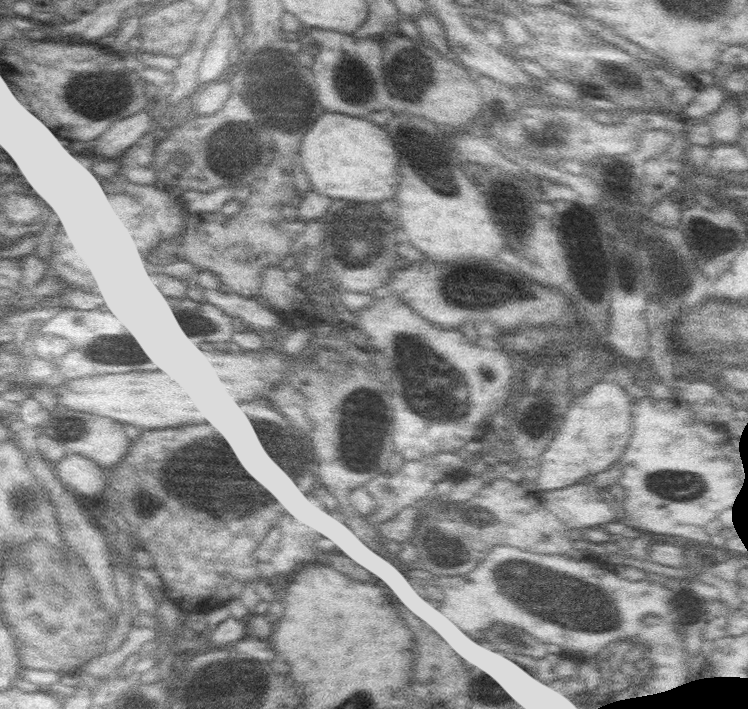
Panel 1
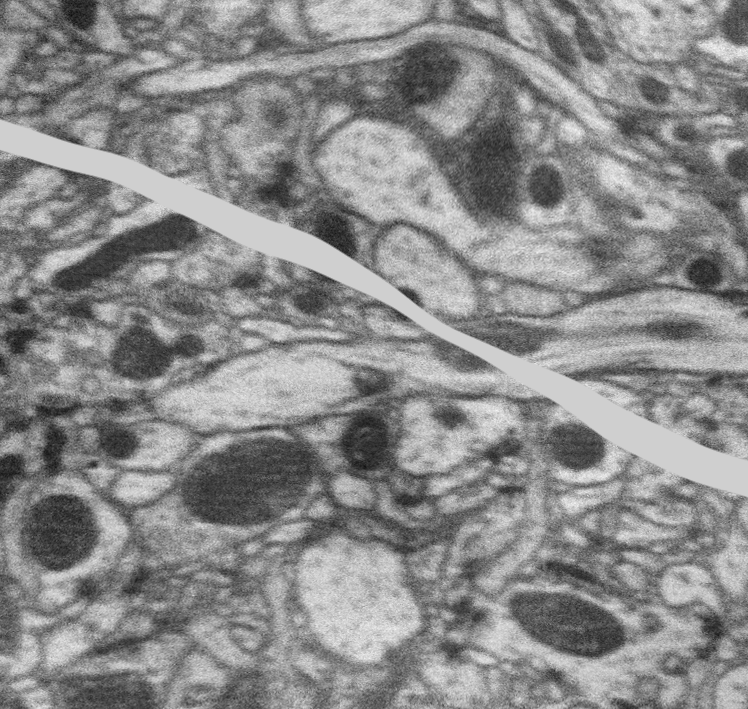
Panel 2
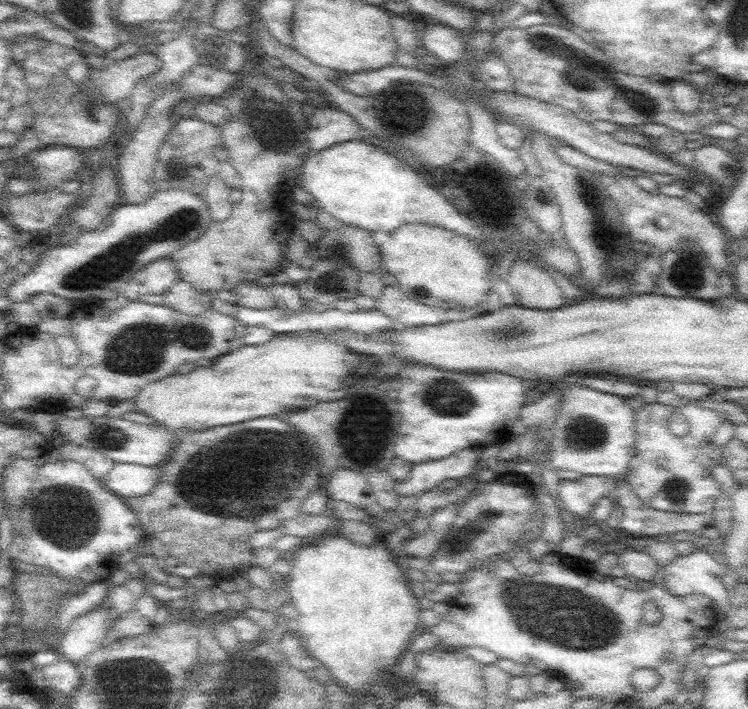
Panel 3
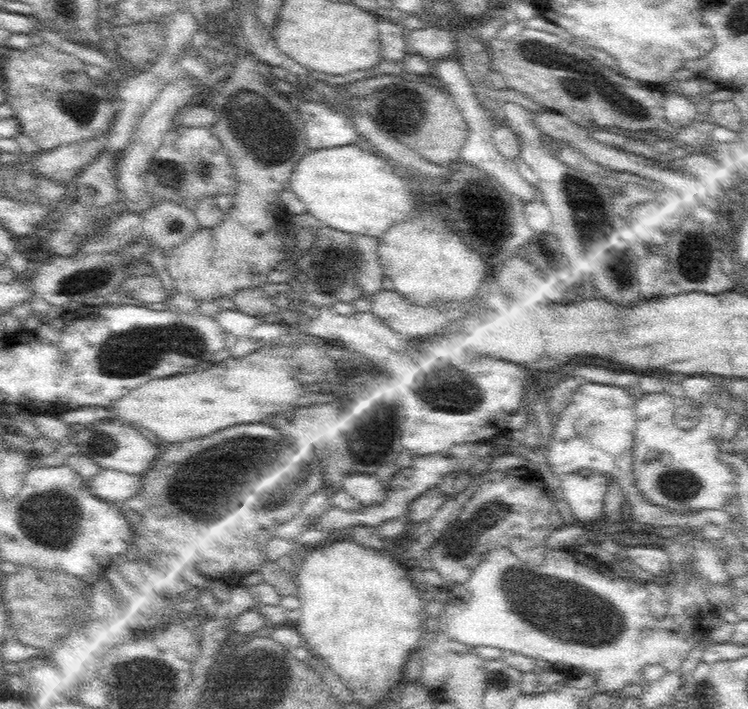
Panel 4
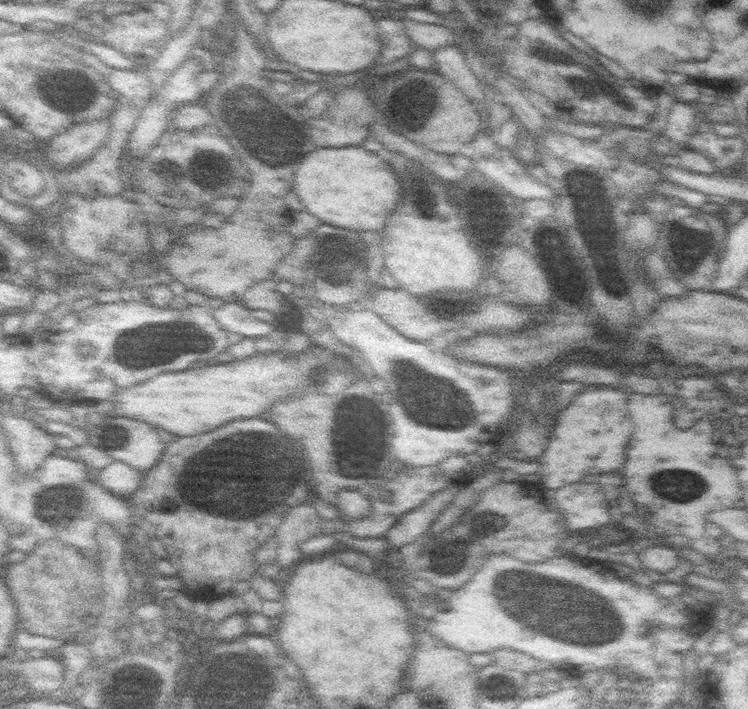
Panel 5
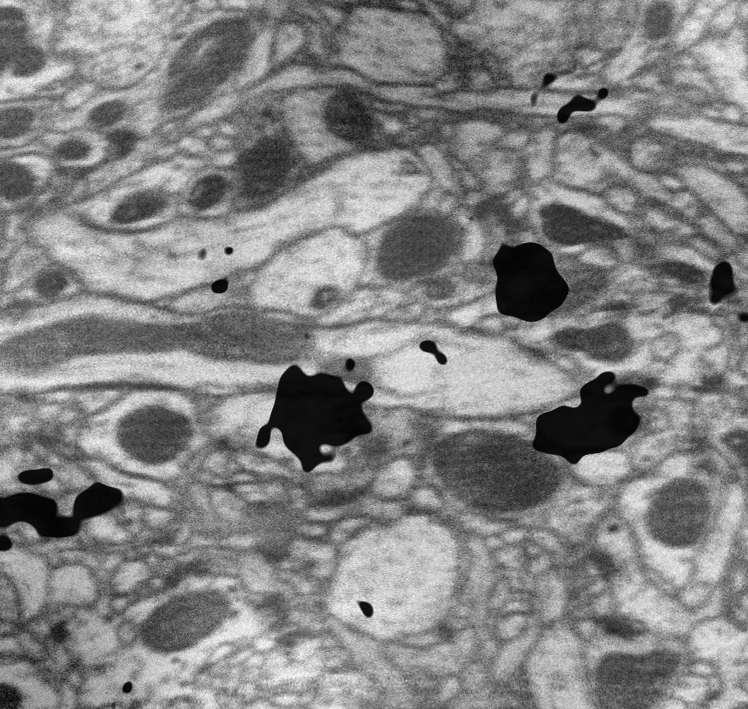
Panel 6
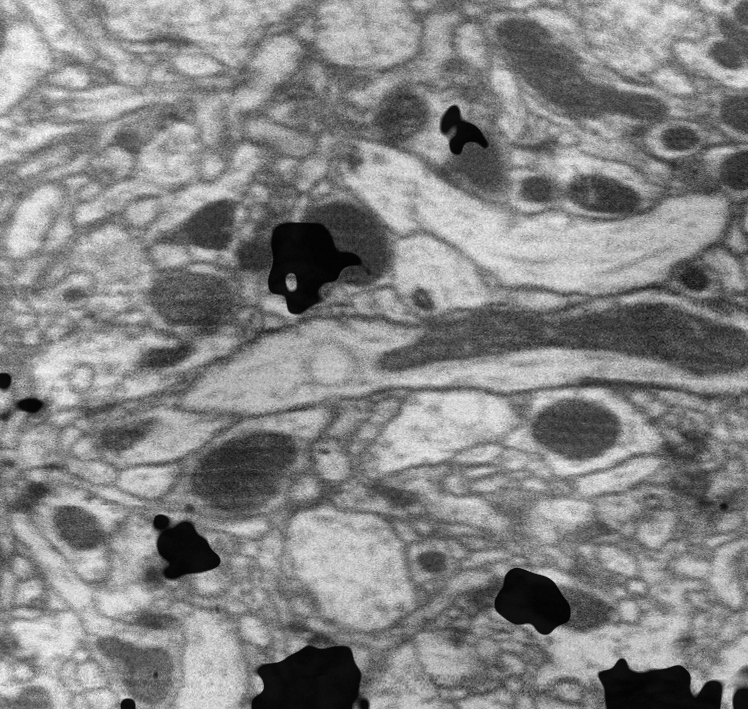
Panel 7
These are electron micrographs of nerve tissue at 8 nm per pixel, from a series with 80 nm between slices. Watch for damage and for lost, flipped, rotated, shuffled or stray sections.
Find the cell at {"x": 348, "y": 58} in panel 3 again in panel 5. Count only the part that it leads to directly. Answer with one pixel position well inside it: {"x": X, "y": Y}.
{"x": 332, "y": 38}

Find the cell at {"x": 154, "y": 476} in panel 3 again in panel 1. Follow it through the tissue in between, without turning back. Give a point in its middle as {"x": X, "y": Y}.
{"x": 80, "y": 474}

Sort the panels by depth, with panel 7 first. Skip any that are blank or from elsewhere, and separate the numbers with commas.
7, 6, 2, 3, 4, 5, 1

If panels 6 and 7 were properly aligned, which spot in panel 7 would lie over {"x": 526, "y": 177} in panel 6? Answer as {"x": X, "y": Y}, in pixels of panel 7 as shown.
{"x": 239, "y": 167}

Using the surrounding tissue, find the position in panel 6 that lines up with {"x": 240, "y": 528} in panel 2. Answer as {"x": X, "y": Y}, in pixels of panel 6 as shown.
{"x": 510, "y": 515}

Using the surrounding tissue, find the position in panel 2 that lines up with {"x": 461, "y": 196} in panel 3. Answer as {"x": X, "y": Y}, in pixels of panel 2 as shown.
{"x": 463, "y": 183}

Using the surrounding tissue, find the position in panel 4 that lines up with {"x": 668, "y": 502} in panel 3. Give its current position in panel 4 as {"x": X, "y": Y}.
{"x": 675, "y": 497}

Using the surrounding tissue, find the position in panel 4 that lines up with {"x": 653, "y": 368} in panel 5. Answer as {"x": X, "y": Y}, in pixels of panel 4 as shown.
{"x": 657, "y": 367}

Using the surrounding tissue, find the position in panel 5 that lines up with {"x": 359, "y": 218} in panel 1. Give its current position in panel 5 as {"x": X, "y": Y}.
{"x": 343, "y": 241}

